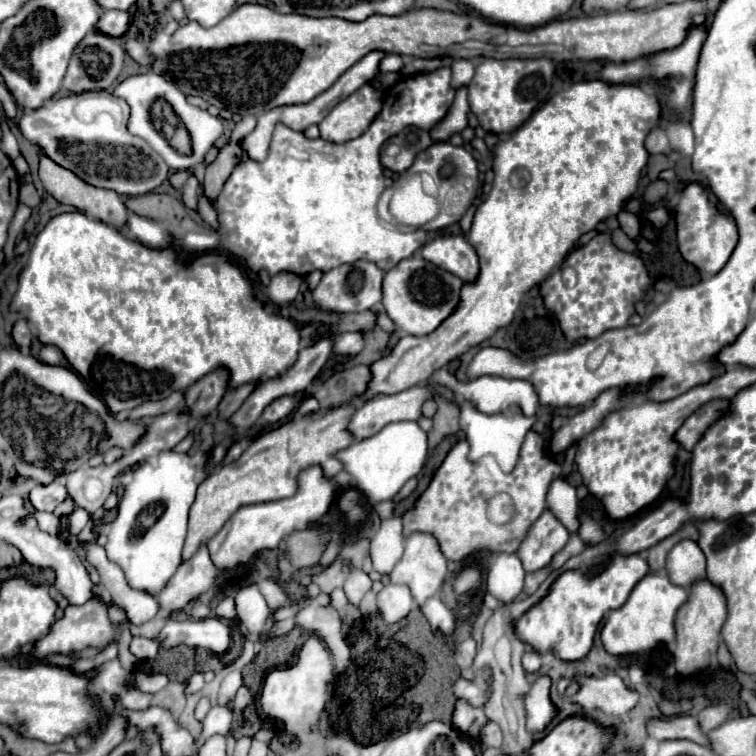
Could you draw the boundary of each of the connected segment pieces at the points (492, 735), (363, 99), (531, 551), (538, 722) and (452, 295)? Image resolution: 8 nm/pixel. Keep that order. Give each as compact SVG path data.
M492 720L481 730L481 741L486 747L500 748L502 745L502 732L498 724Z
M362 85L350 97L340 101L318 125L320 137L332 143L344 143L364 133L382 105L382 95L372 85Z
M546 509L536 525L532 525L524 545L516 551L526 571L536 571L546 567L552 557L568 543L570 531L554 517L550 509Z
M540 677L526 695L526 729L534 733L542 731L556 715L556 707L550 701L548 689L550 689L550 679Z
M412 255L400 261L394 269L384 273L382 279L382 305L396 329L408 335L428 335L456 309L460 299L460 277L432 265L420 255Z

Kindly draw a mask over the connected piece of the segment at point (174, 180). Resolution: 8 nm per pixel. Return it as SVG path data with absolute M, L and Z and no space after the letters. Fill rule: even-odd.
M176 171L176 173L172 173L172 175L168 177L168 183L172 185L172 189L176 189L176 191L182 191L190 175L192 175L192 171Z

